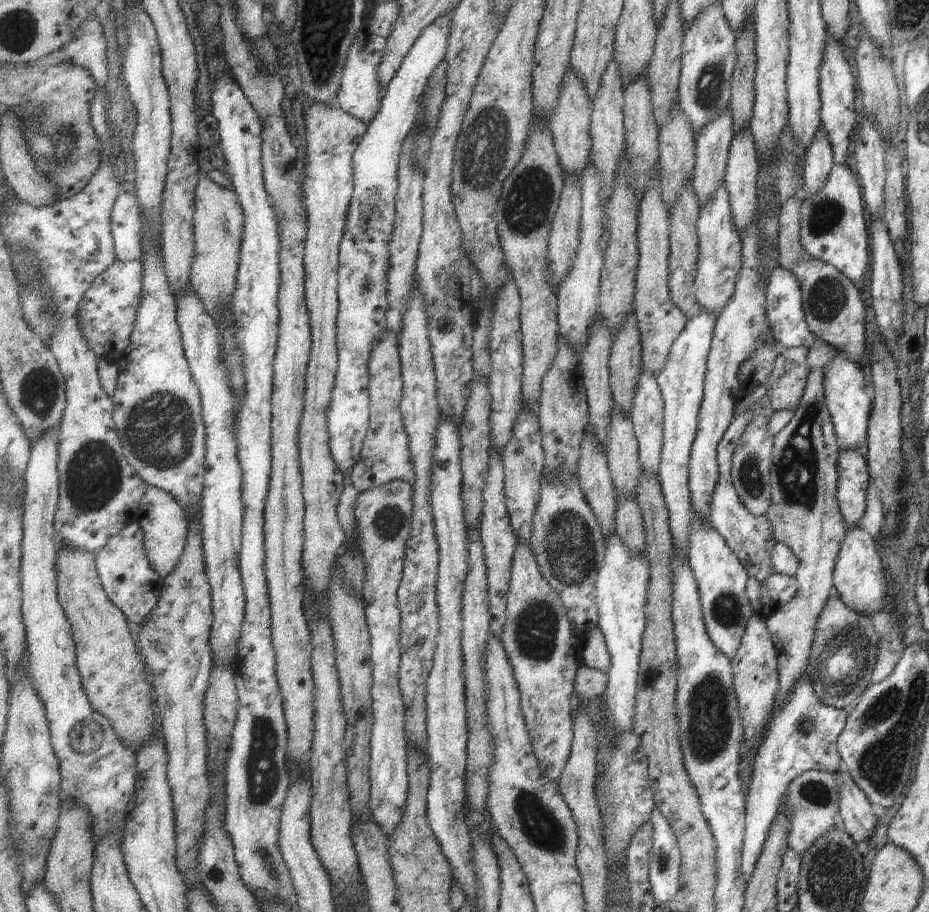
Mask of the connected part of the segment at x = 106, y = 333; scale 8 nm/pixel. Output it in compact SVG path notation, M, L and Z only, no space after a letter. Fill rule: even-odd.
M117 259L97 277L94 285L82 298L78 312L79 326L82 327L83 336L87 339L91 350L100 357L115 350L122 352L129 348L138 322L138 308L142 301L145 272L142 260L123 262Z

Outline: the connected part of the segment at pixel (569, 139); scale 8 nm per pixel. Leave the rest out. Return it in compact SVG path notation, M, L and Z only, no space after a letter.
M573 72L567 74L567 82L563 85L563 92L559 96L559 106L555 110L555 116L551 118L550 129L552 130L555 148L559 154L559 162L562 162L565 176L577 176L582 178L583 172L590 165L590 156L594 142L592 141L592 114L594 102L591 102L583 80Z

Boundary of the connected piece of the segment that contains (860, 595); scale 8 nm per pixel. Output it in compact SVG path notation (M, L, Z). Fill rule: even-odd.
M858 526L848 527L845 538L841 541L832 572L832 584L839 595L839 600L851 612L865 614L865 616L871 616L871 614L883 610L887 586L890 583L879 563L879 556L876 556L876 550L877 546L867 532Z

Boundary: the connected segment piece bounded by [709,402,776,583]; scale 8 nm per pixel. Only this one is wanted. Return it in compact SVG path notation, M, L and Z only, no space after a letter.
M753 402L749 404L749 408L743 414L734 415L733 420L729 424L729 428L723 433L721 440L718 442L718 477L717 484L713 488L713 494L711 494L711 502L709 502L709 525L722 535L726 541L726 545L734 551L739 562L745 567L747 574L750 574L751 577L760 583L773 573L770 562L771 556L769 554L771 554L771 547L776 541L773 538L767 518L764 515L755 516L751 514L742 505L737 492L734 490L734 485L730 480L730 461L733 458L734 449L751 420L751 406L753 406Z

